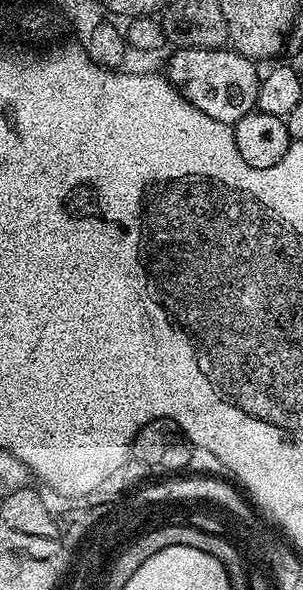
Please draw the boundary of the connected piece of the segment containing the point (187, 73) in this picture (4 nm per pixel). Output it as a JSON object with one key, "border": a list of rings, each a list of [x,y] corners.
{"border":[[[223,46],[212,49],[176,48],[172,53],[174,54],[169,58],[168,69],[166,69],[168,82],[180,91],[182,98],[186,98],[186,102],[190,102],[195,108],[202,110],[202,114],[210,114],[210,118],[214,118],[214,122],[234,126],[242,117],[254,111],[261,73],[256,72],[257,65],[248,57],[243,56],[241,52]]]}

